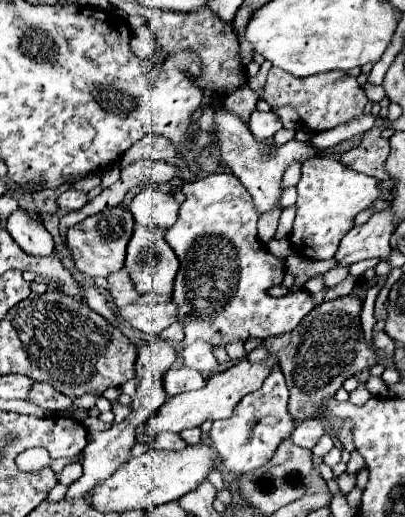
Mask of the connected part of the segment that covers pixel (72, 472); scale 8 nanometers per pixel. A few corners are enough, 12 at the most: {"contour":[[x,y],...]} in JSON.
{"contour":[[69,464],[59,472],[63,486],[75,482],[83,474],[81,464]]}

